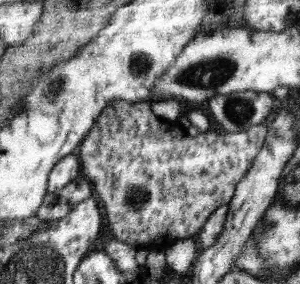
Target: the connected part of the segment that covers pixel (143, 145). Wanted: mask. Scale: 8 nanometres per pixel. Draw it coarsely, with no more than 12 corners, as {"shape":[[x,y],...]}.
{"shape":[[115,100],[79,145],[107,227],[165,251],[233,199],[270,122],[189,137]]}

